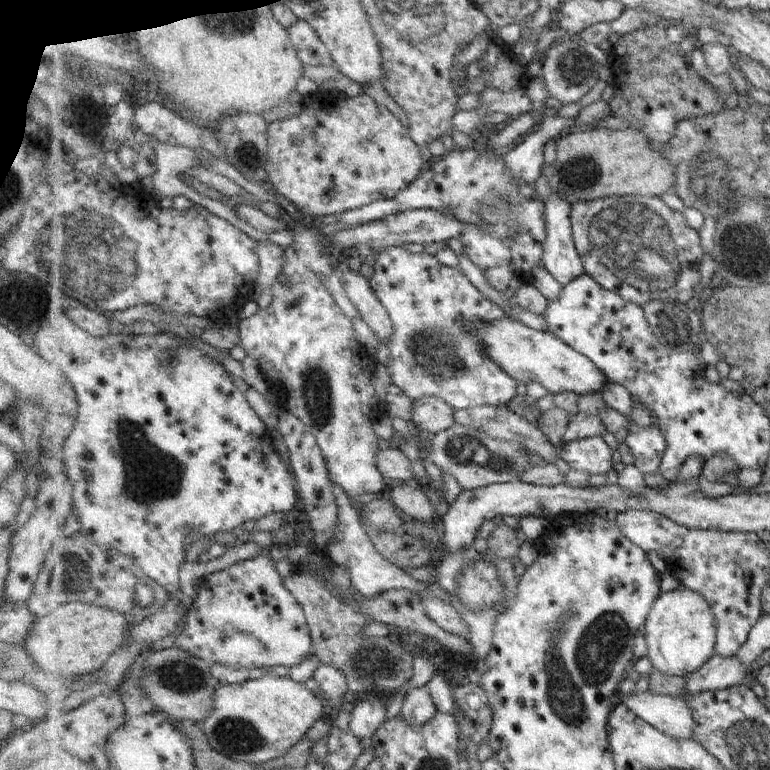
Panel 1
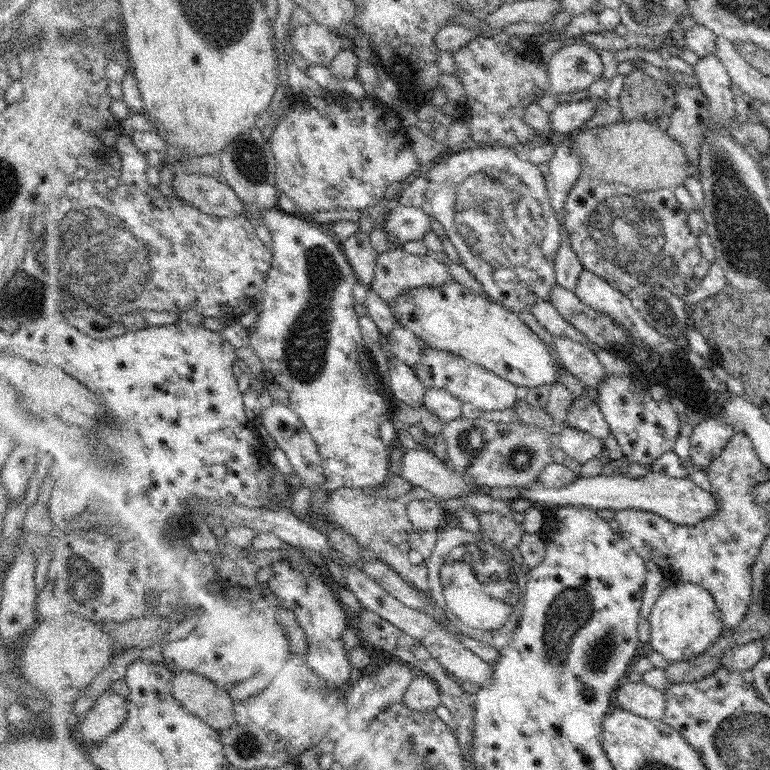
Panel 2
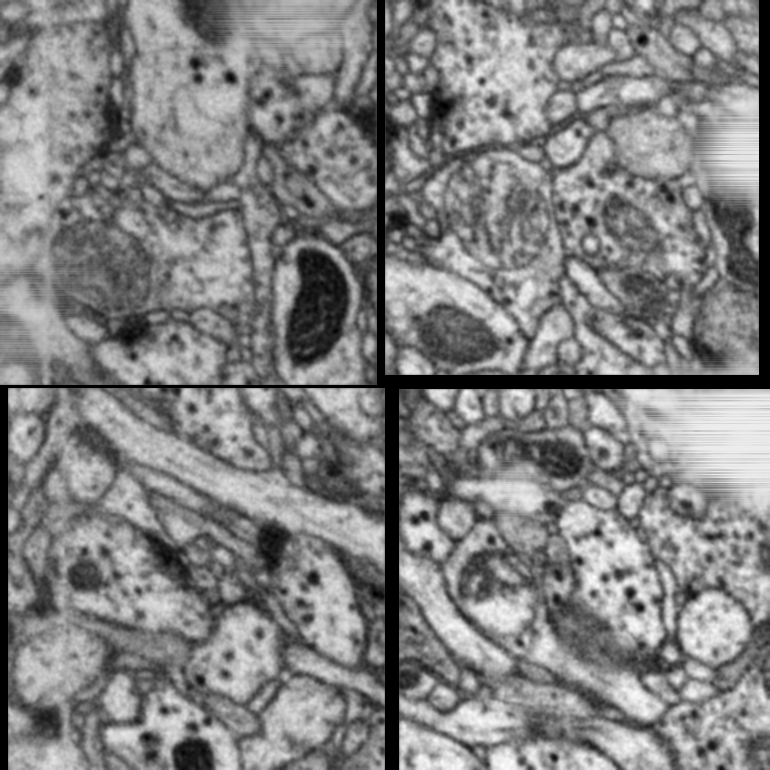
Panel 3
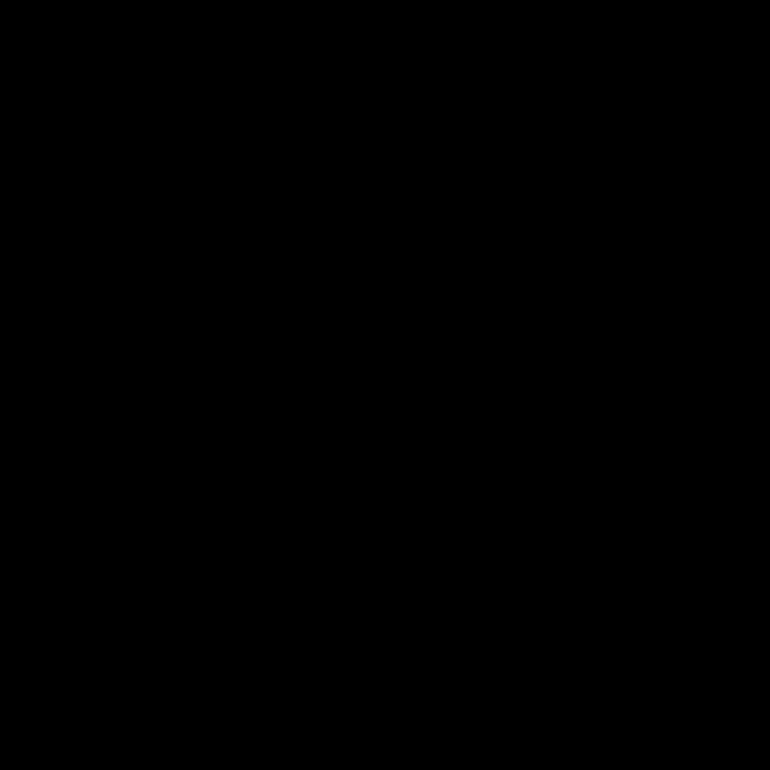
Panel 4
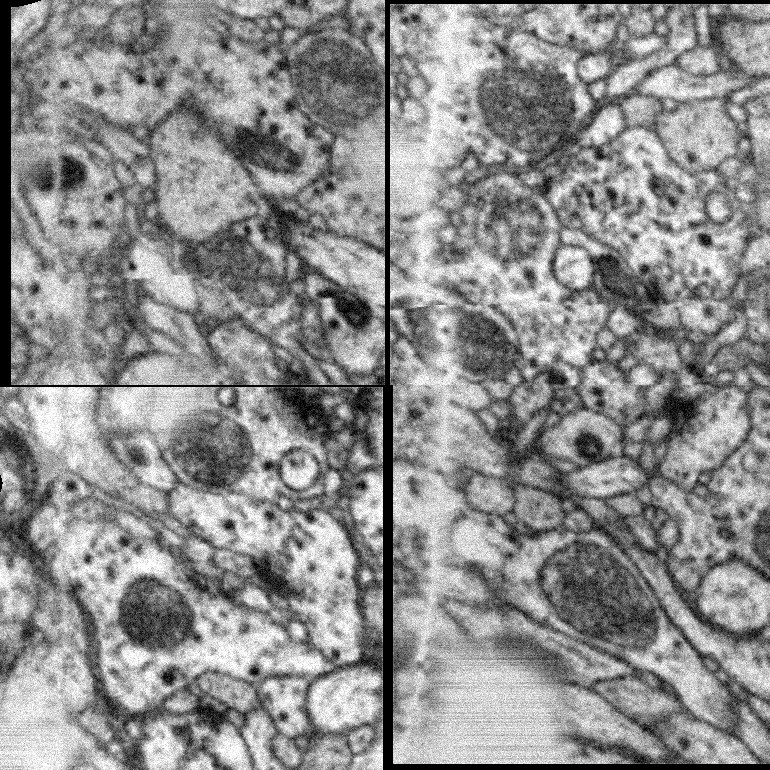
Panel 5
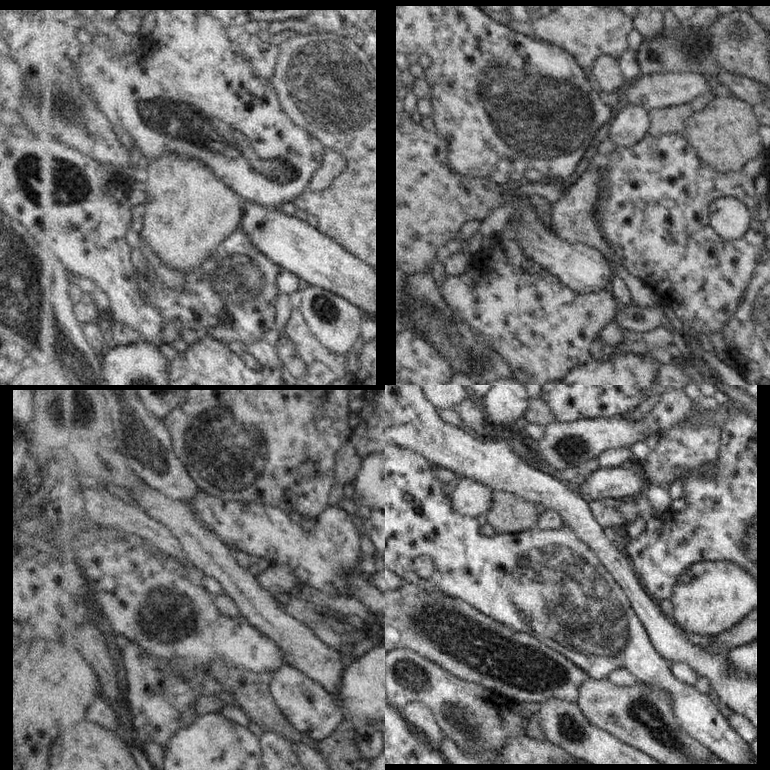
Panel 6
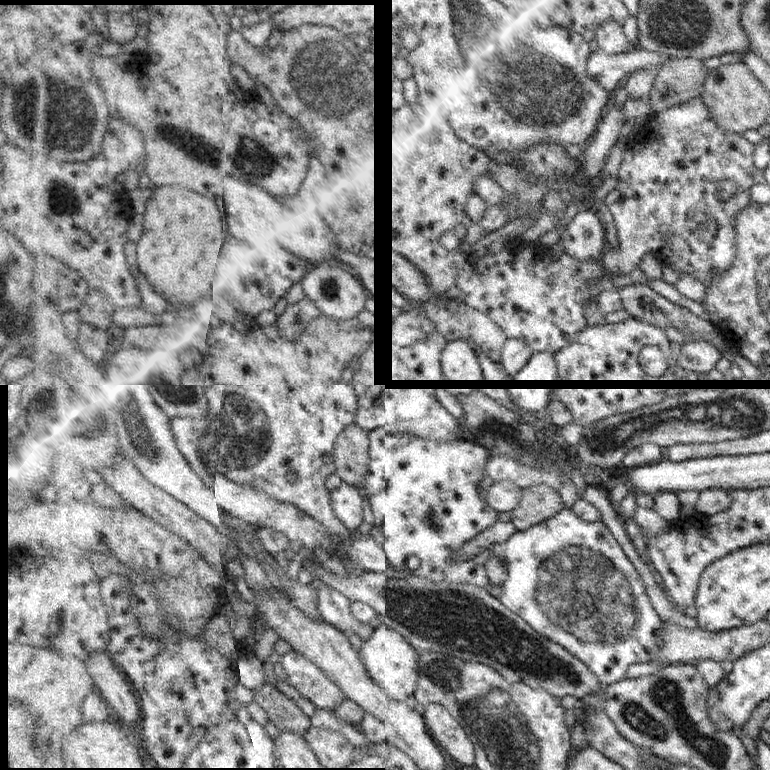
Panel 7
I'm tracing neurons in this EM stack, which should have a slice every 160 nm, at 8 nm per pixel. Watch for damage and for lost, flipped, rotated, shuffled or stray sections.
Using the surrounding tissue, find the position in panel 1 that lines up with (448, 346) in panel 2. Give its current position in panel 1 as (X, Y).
(453, 350)

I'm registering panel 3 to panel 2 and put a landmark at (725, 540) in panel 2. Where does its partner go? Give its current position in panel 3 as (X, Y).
(743, 548)

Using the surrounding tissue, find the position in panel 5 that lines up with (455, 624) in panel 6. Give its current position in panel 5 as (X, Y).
(486, 619)

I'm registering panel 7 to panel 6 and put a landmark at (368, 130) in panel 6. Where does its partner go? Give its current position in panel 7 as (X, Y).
(361, 119)

